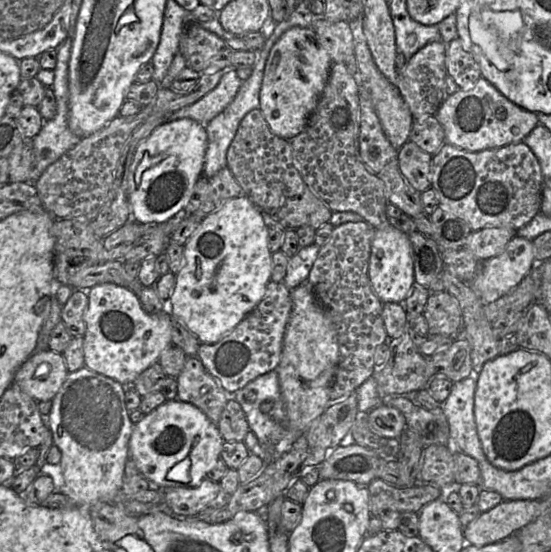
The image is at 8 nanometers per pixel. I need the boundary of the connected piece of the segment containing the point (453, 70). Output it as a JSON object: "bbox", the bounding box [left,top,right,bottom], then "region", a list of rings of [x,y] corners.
{"bbox":[446,38,482,90],"region":[[[459,38],[447,44],[446,67],[448,75],[461,90],[471,89],[482,78],[479,64],[472,54],[463,48],[463,43]]]}

